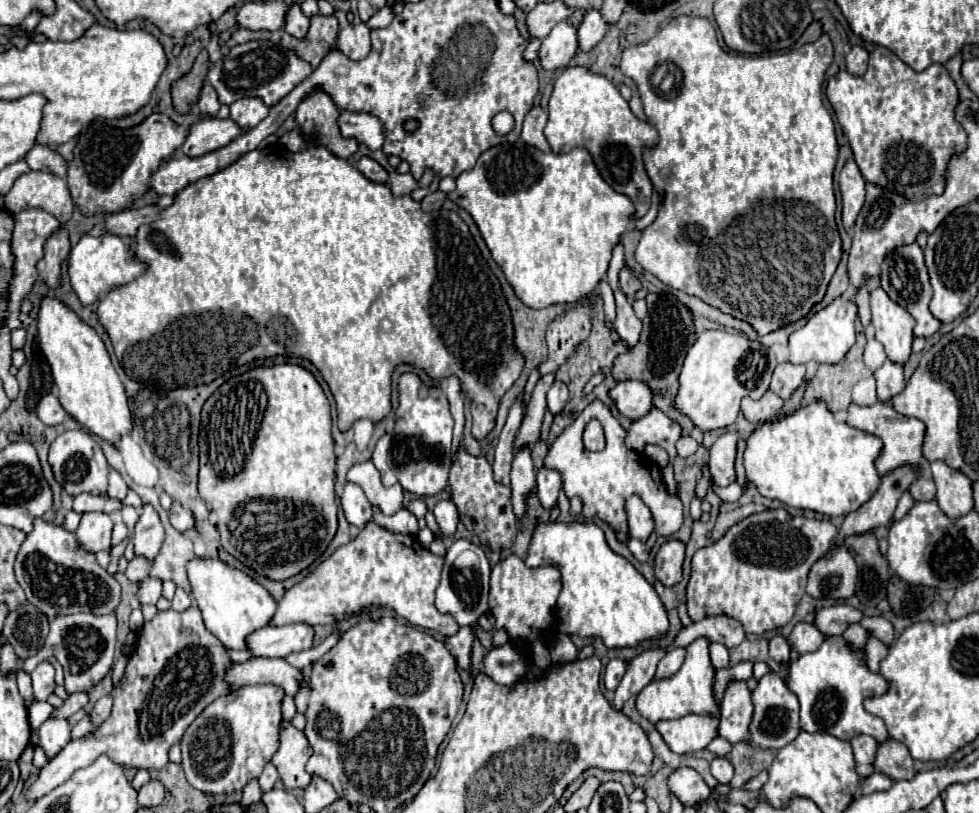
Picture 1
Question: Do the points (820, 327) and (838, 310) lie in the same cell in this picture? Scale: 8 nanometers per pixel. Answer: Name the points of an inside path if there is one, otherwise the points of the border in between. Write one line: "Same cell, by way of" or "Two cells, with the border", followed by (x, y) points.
Same cell, by way of (828, 316)

